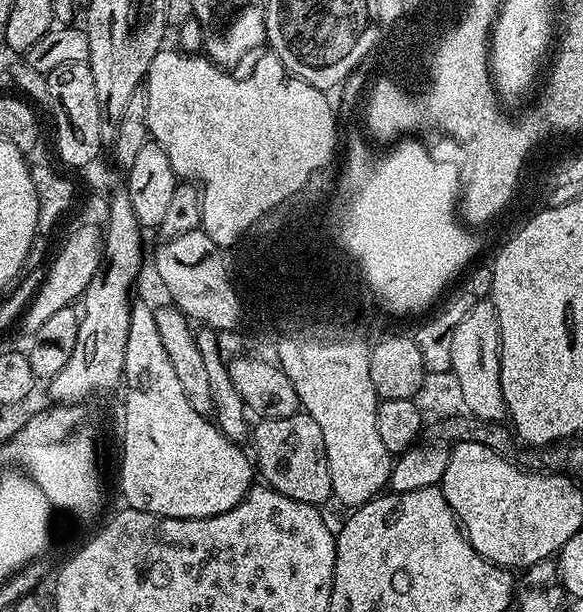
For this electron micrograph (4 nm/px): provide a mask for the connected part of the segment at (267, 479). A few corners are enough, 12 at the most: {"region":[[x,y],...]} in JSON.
{"region":[[305,411],[249,432],[267,487],[332,499],[325,434]]}

